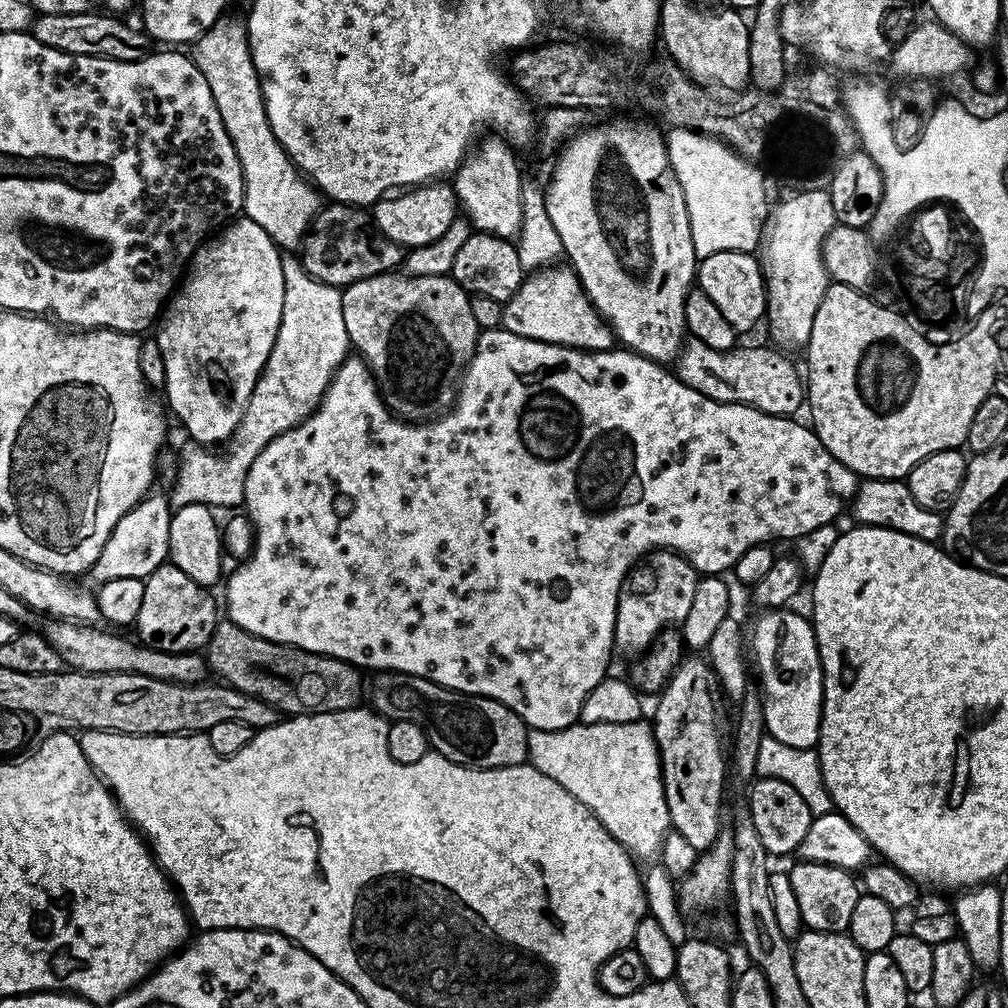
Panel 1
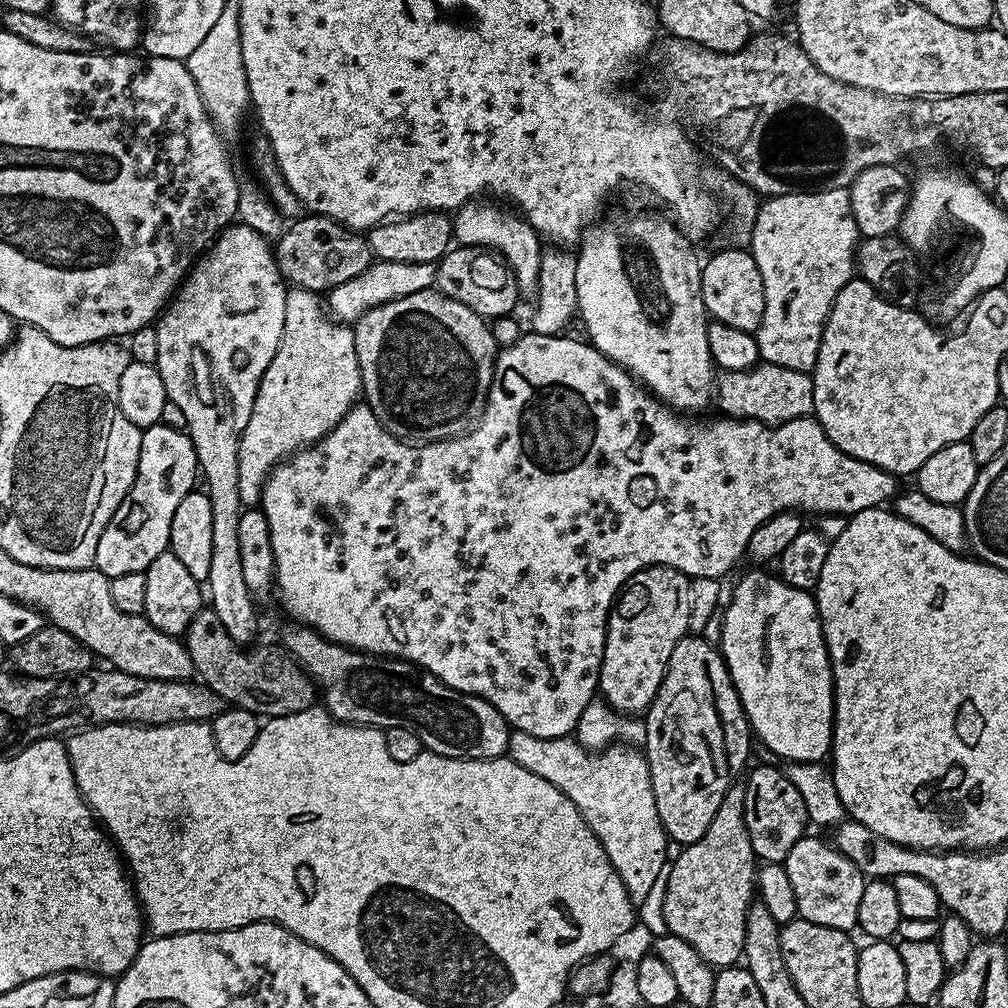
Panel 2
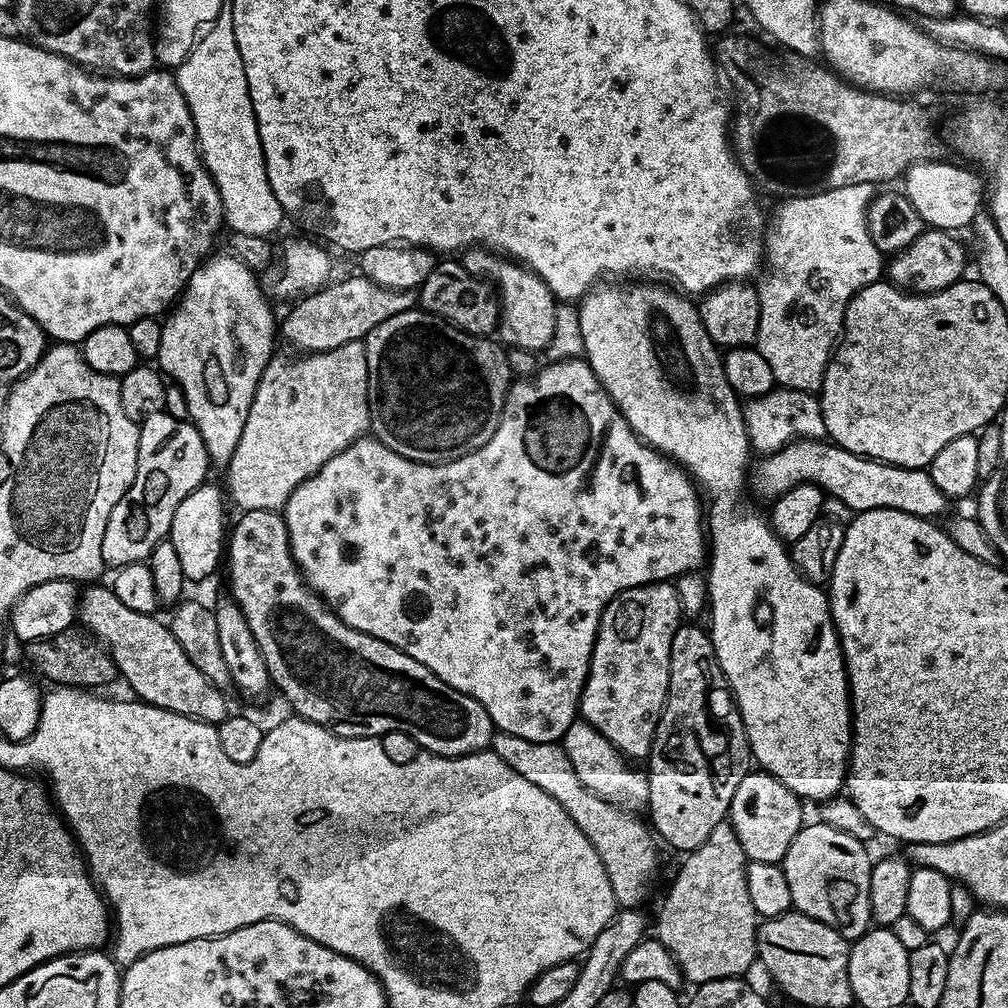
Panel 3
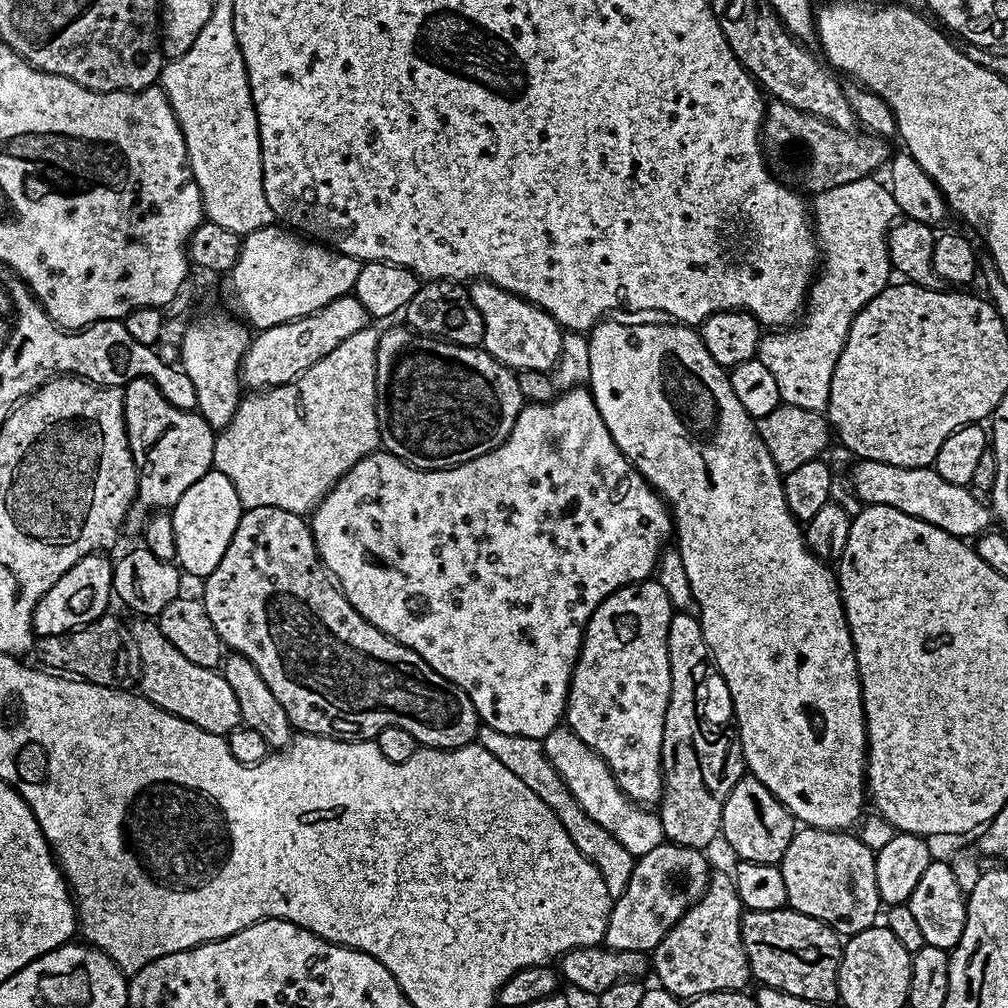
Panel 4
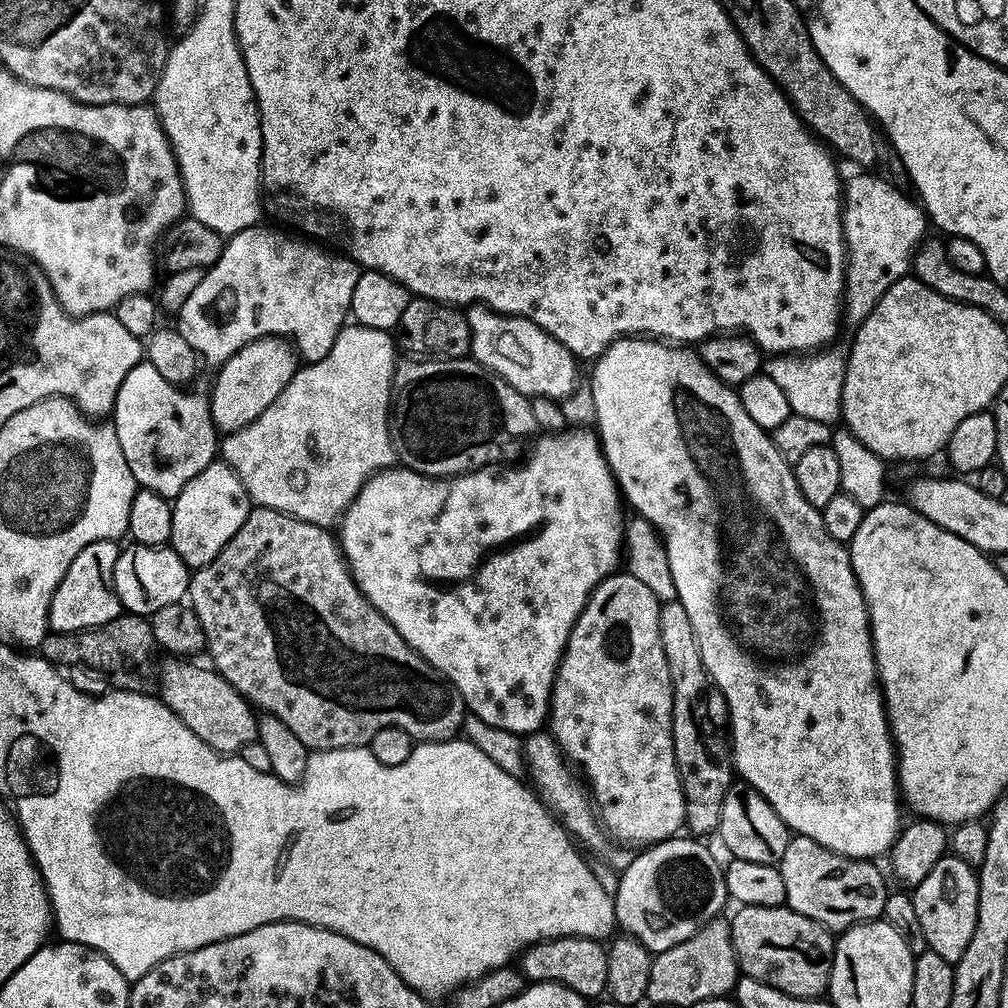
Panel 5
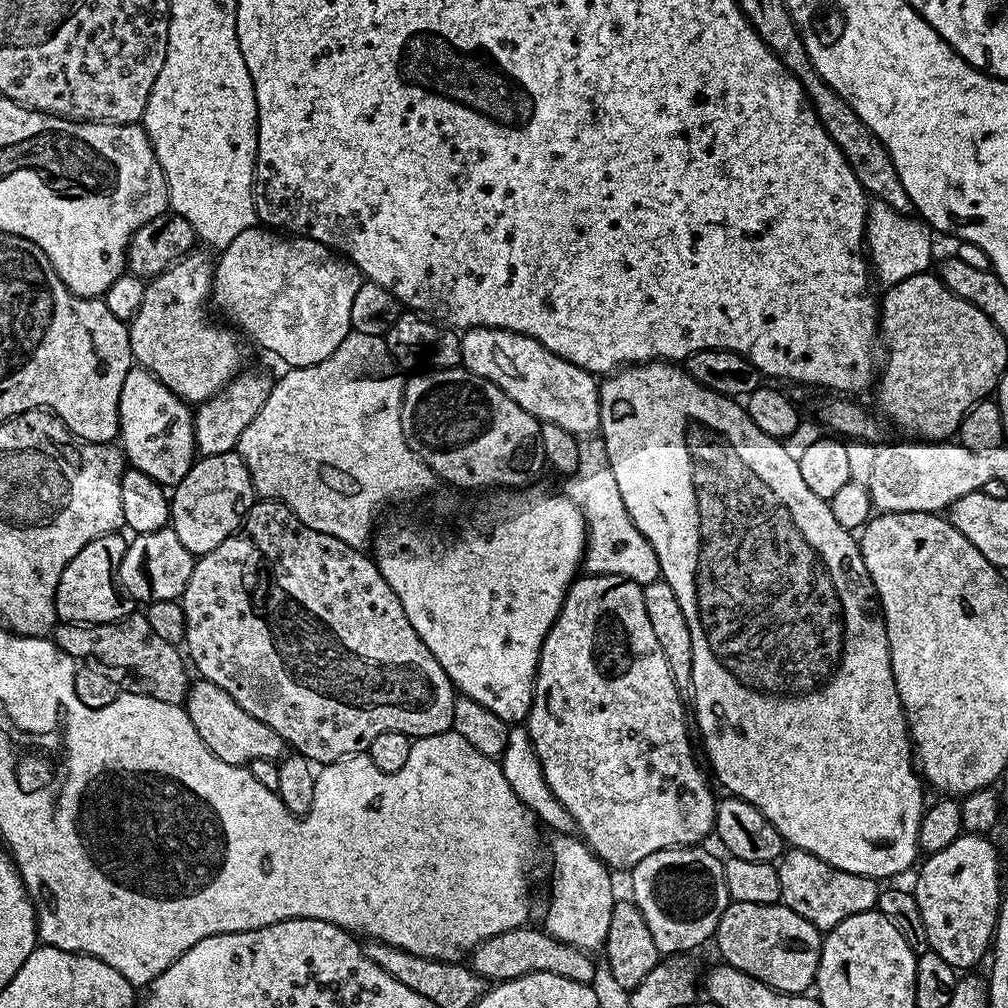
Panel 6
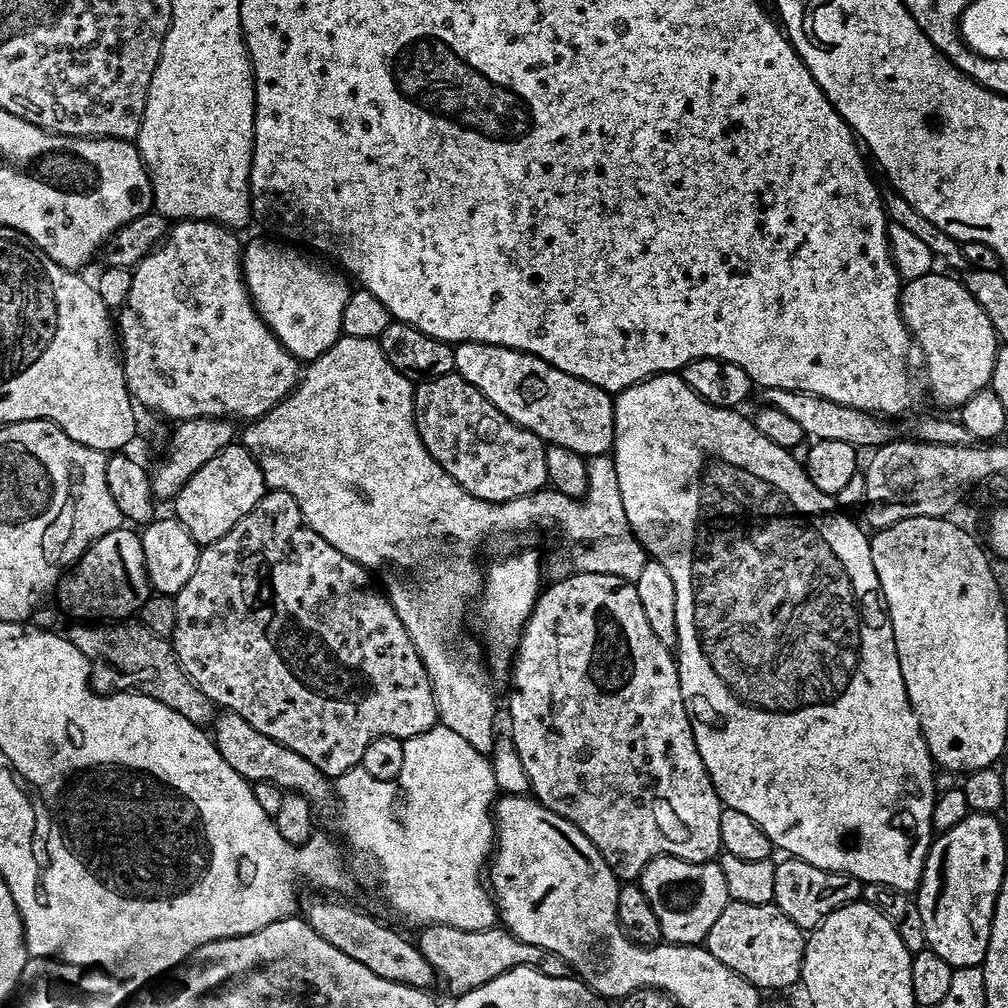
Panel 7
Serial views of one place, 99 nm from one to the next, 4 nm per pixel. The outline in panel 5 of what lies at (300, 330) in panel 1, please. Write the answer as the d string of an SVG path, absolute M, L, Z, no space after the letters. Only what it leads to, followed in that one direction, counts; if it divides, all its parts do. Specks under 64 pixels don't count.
M355 322L349 323L341 328L337 337L334 338L333 345L330 346L329 353L324 358L297 367L294 378L290 378L290 382L284 387L282 394L278 394L278 398L274 398L274 402L270 402L270 406L266 406L266 410L262 410L262 414L258 414L258 418L254 418L254 422L250 422L250 426L237 432L229 432L219 441L218 452L223 463L229 464L238 474L248 499L253 505L285 512L311 524L332 526L344 515L350 502L354 502L358 490L362 490L362 486L373 474L384 468L391 468L397 463L396 447L392 445L392 435L388 429L388 414L392 407L392 376L396 373L398 363L396 352L398 353L398 344L391 331L383 332Z

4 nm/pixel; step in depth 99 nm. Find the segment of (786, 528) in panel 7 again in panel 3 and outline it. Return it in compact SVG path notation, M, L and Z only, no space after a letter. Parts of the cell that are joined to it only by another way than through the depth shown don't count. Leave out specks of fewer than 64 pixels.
M632 282L632 285L630 285L628 288L628 292L623 292L623 290L620 289L616 284L619 283L601 283L599 286L593 287L592 291L579 301L578 309L581 318L582 342L584 343L583 355L586 357L589 366L594 370L594 374L602 382L604 389L607 390L608 396L618 406L618 410L626 418L626 422L630 427L633 428L633 430L636 431L636 435L639 436L640 439L644 441L644 443L651 446L651 448L655 448L657 452L663 452L665 456L675 460L676 463L679 464L680 467L692 477L697 489L699 489L699 491L702 493L703 499L706 501L706 536L710 541L710 551L706 556L706 569L708 568L708 572L706 571L706 579L708 581L708 608L710 609L710 613L712 612L712 628L710 627L710 635L712 638L712 645L716 651L715 663L717 665L720 664L721 670L724 671L725 678L728 679L729 686L732 687L732 696L734 699L736 699L736 708L738 711L740 711L740 720L742 723L744 723L744 732L746 735L748 735L748 748L750 751L752 751L753 758L756 759L758 763L760 763L757 765L759 765L763 771L770 773L774 778L778 778L795 794L795 796L799 796L805 801L816 800L815 802L823 802L825 800L830 800L833 796L841 795L842 789L846 784L846 777L848 774L848 753L852 751L852 699L850 699L848 696L848 671L844 665L844 655L842 654L840 639L838 638L836 627L832 621L832 611L828 605L827 591L825 591L821 585L812 584L800 573L798 569L796 569L794 562L792 561L791 551L789 551L784 541L780 539L778 533L776 533L776 531L772 528L769 517L765 515L765 513L763 516L762 513L755 512L755 510L752 509L746 501L744 501L744 488L746 492L746 485L750 480L750 460L748 464L748 452L751 453L753 451L753 446L748 440L741 397L735 392L734 389L732 389L730 382L726 382L726 370L724 369L721 349L712 341L710 334L706 334L706 326L702 326L702 322L700 321L699 307L697 307L695 303L691 304L691 302L688 301L691 299L689 299L685 293L677 290L675 287L665 286L660 282Z

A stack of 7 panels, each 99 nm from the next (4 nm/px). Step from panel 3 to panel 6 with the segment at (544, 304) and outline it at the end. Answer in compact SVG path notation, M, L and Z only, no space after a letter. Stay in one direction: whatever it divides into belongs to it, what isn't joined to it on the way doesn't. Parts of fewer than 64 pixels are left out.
M469 328L460 338L460 362L469 372L484 376L510 394L522 410L537 420L562 426L562 430L570 430L577 438L599 433L600 384L597 377L546 350L542 342L501 328Z

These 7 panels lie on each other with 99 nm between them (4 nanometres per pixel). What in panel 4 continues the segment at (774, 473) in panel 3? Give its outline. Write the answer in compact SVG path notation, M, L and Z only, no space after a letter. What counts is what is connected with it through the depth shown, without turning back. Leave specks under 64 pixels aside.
M857 459L850 468L850 481L858 499L865 505L877 504L878 506L894 506L894 510L902 510L902 514L910 514L922 522L930 522L930 526L938 526L946 530L946 534L961 538L975 538L981 532L989 531L994 517L989 505L984 504L971 487L954 482L946 482L942 474L936 472L935 467L907 468L906 466L890 466L886 462Z

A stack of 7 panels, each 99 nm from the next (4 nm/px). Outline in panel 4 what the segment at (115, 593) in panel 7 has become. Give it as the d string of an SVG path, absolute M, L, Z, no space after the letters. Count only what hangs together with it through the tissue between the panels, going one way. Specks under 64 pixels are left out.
M93 554L82 558L73 568L66 570L50 590L38 602L38 606L32 615L32 631L37 637L50 634L66 634L73 632L75 628L85 628L87 624L93 624L109 611L108 599L113 599L112 569L113 561L107 560L107 555Z

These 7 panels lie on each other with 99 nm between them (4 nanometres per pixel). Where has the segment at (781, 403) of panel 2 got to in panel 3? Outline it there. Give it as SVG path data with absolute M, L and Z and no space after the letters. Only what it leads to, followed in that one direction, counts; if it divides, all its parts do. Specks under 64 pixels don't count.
M776 386L764 396L747 399L743 409L748 440L757 453L779 452L795 439L819 440L827 437L820 401L813 393Z

